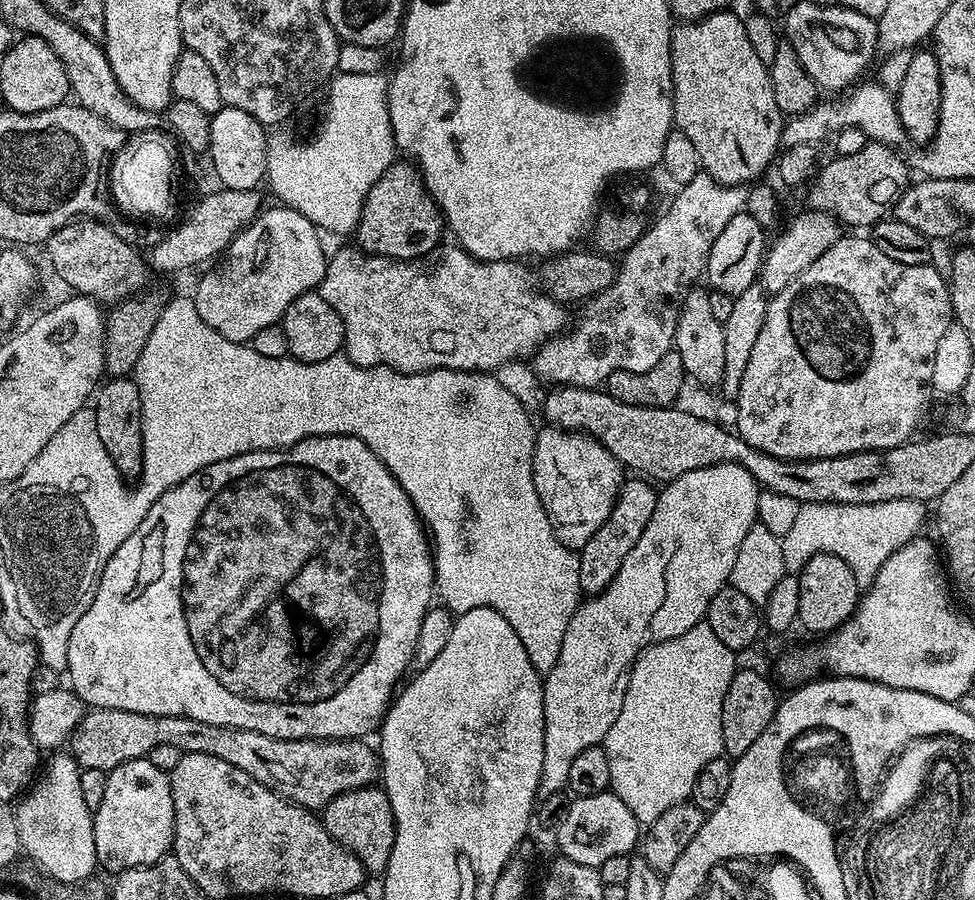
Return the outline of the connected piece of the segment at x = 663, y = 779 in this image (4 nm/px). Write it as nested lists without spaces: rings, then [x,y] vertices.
[[[706,622],[666,642],[651,644],[634,662],[622,710],[604,735],[602,747],[610,761],[610,791],[630,808],[640,826],[652,824],[670,806],[685,803],[694,790],[694,778],[706,762],[724,755],[722,746],[722,698],[730,690],[730,678],[738,670],[737,653],[725,646]]]

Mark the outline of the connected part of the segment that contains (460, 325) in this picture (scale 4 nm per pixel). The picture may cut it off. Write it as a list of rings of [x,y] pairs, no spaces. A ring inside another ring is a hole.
[[[449,242],[448,245],[445,243],[443,246],[437,246],[431,254],[425,256],[419,260],[391,260],[385,256],[369,256],[367,252],[360,251],[359,247],[351,246],[352,248],[344,248],[341,252],[331,253],[330,259],[327,261],[327,268],[325,270],[325,276],[322,278],[320,285],[318,287],[319,294],[322,298],[326,298],[326,302],[330,302],[330,306],[334,306],[334,310],[338,314],[338,318],[342,318],[344,323],[344,346],[343,351],[346,353],[349,360],[354,361],[358,366],[363,368],[393,368],[395,372],[429,372],[435,368],[449,368],[450,370],[462,370],[463,372],[491,372],[495,373],[496,368],[500,368],[503,364],[508,364],[511,360],[524,360],[527,361],[529,358],[536,355],[549,340],[561,335],[565,331],[568,316],[566,313],[565,305],[560,304],[557,300],[552,299],[551,296],[545,294],[543,291],[537,290],[534,287],[532,289],[532,284],[528,281],[528,276],[524,273],[523,263],[517,262],[515,260],[476,260],[473,256],[468,255],[463,248],[457,246],[455,243]]]

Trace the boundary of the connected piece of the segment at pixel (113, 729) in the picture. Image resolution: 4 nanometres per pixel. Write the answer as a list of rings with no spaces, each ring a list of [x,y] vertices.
[[[93,708],[85,711],[80,724],[72,731],[70,754],[81,768],[93,768],[109,773],[122,766],[122,762],[142,760],[148,757],[154,746],[174,746],[181,754],[211,754],[222,758],[238,770],[250,774],[254,782],[262,782],[266,790],[274,790],[289,804],[298,804],[309,810],[323,810],[338,794],[366,788],[377,783],[382,772],[382,761],[364,738],[355,740],[287,740],[270,738],[270,734],[258,734],[258,730],[242,730],[234,726],[214,726],[214,722],[198,722],[198,718],[185,716],[159,716],[158,714],[138,714],[130,710],[113,708]]]

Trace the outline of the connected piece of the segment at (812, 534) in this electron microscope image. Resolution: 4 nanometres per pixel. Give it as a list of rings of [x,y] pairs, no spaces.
[[[895,499],[870,504],[801,504],[792,529],[780,538],[786,574],[799,575],[814,554],[834,554],[854,570],[855,580],[860,587],[867,588],[890,555],[921,533],[919,531],[927,514],[929,517],[929,505],[918,499]]]

